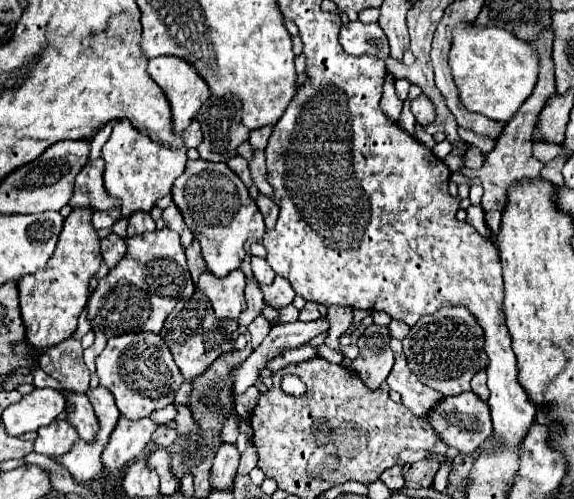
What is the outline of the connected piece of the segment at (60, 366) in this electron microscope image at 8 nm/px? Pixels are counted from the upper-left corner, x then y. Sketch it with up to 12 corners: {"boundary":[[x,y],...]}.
{"boundary":[[69,338],[39,354],[39,366],[65,390],[85,392],[83,348]]}

